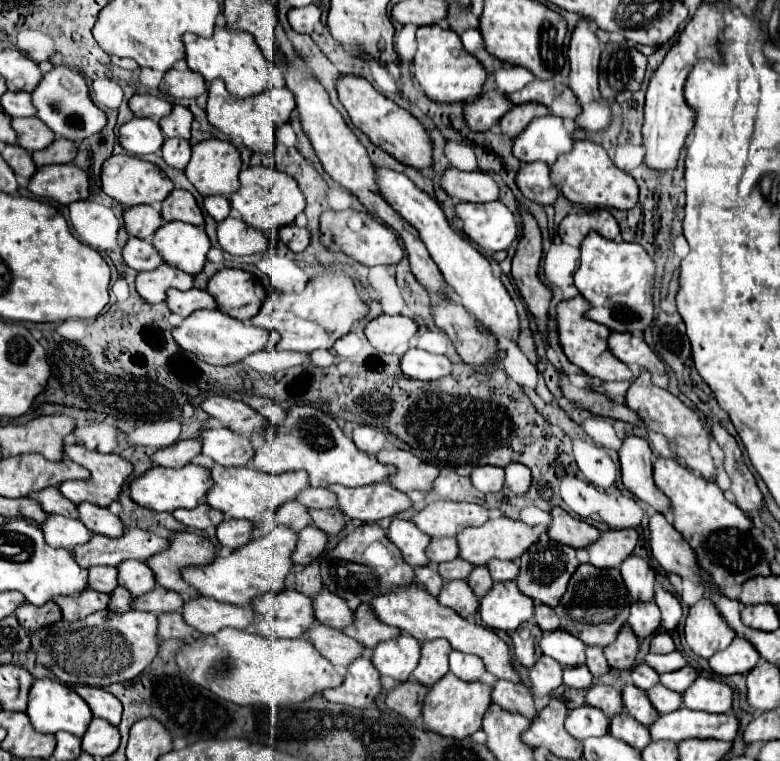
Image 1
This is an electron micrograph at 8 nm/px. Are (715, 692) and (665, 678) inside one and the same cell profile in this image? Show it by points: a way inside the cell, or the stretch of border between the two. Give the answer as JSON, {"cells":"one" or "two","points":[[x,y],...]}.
{"cells":"two","points":[[681,694],[683,694],[691,686],[691,683],[693,683],[693,681],[695,681],[695,679],[700,674]]}

